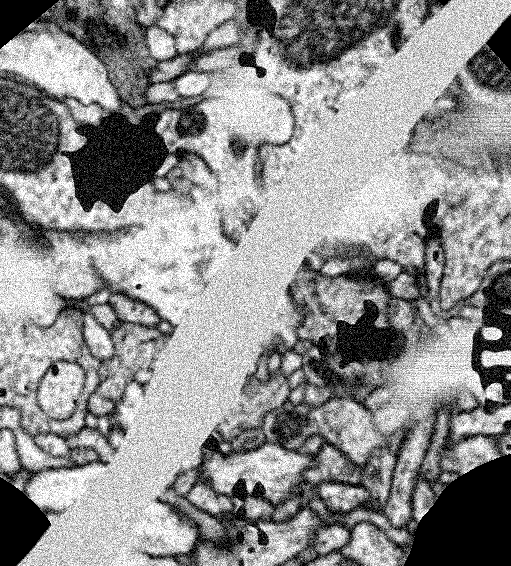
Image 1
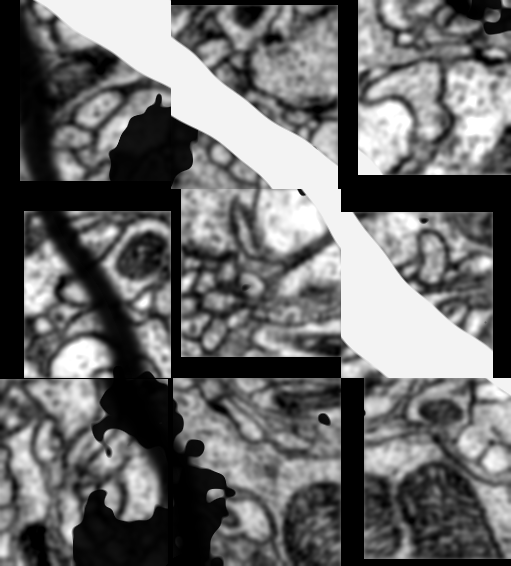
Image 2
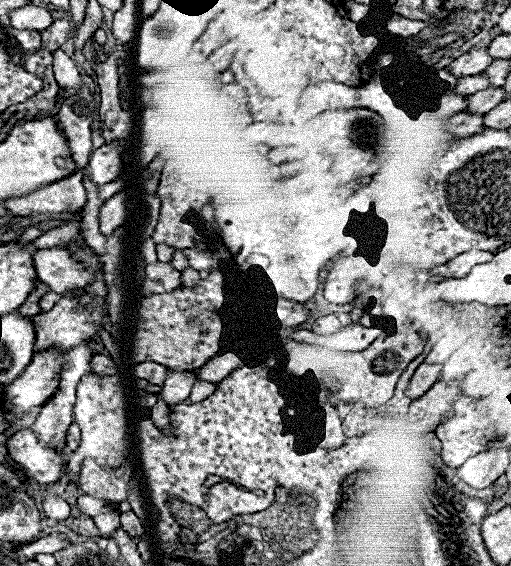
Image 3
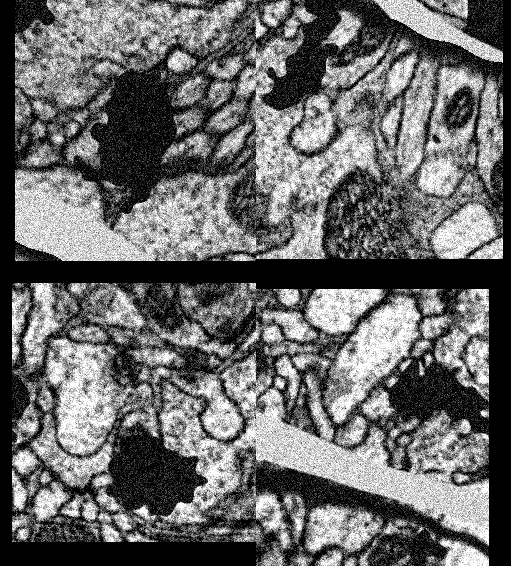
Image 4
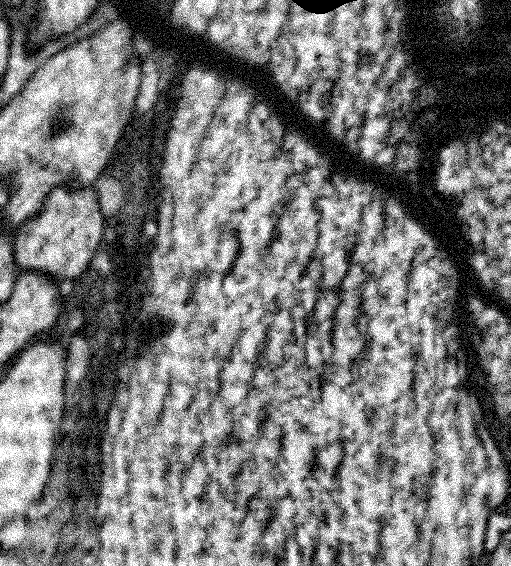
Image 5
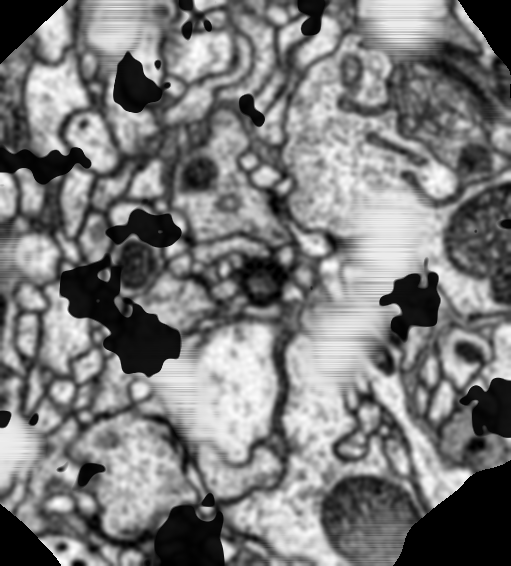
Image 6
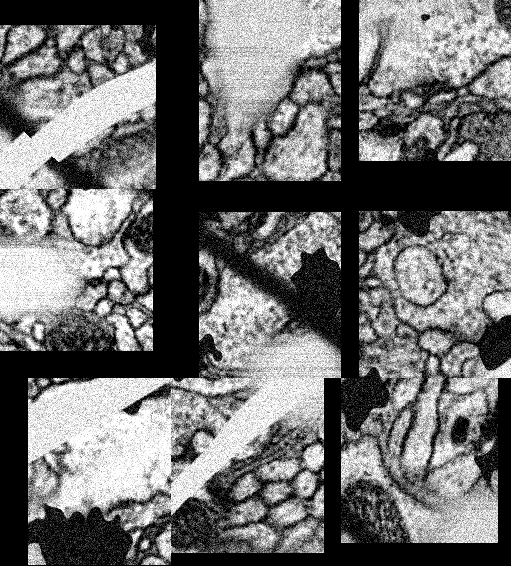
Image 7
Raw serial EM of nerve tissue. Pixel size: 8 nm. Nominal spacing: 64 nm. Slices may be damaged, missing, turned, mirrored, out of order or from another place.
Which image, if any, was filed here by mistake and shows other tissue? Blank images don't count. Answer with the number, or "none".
5

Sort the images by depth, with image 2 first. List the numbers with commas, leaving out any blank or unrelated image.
2, 6, 3, 1, 7, 4

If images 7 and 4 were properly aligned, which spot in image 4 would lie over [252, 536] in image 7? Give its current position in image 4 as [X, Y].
[203, 141]

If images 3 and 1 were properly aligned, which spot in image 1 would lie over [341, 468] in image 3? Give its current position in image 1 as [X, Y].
[292, 83]

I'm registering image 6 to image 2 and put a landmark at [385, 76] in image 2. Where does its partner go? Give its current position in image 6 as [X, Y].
[201, 473]

